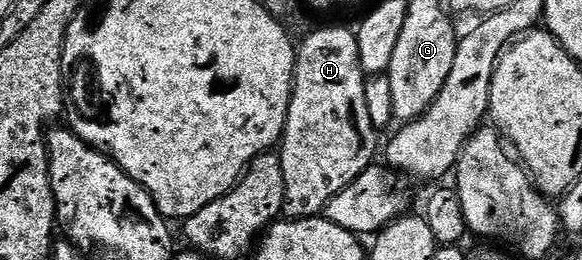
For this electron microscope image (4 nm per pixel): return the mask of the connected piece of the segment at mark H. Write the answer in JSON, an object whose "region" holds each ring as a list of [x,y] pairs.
{"region":[[[319,29],[316,33],[311,33],[304,39],[303,45],[298,46],[297,56],[295,58],[295,84],[291,90],[291,106],[287,112],[287,127],[283,130],[283,140],[281,150],[278,154],[279,165],[283,169],[283,178],[285,179],[285,199],[283,207],[286,216],[291,219],[300,217],[314,217],[322,214],[326,210],[328,203],[334,199],[346,185],[352,185],[353,182],[366,169],[372,168],[375,157],[375,136],[377,130],[375,124],[369,119],[369,110],[365,108],[365,74],[361,63],[359,62],[359,39],[354,32],[347,29]]]}

